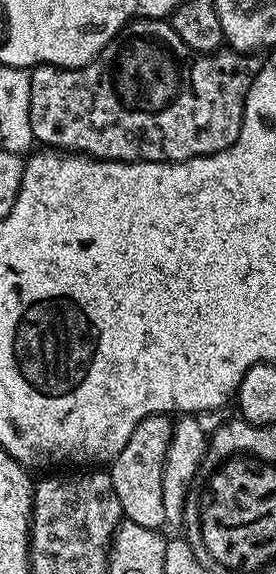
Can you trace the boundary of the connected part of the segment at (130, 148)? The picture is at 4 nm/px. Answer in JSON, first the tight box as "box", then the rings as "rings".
{"box":[30,17,257,161],"rings":[[[137,17],[121,29],[118,36],[100,52],[95,59],[81,69],[59,69],[57,65],[38,65],[31,70],[30,79],[30,127],[34,131],[36,141],[44,147],[57,151],[82,153],[89,157],[98,157],[102,161],[185,161],[191,157],[205,157],[223,149],[229,149],[238,139],[246,95],[250,91],[250,83],[256,78],[257,58],[252,55],[235,52],[227,47],[215,53],[193,53],[190,46],[182,43],[182,39],[172,30],[167,20],[155,17]]]}

